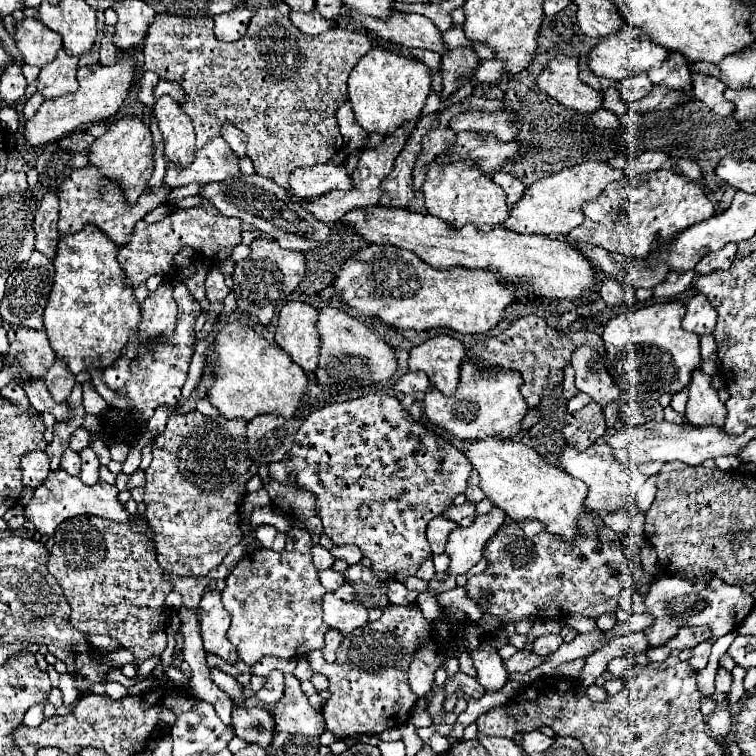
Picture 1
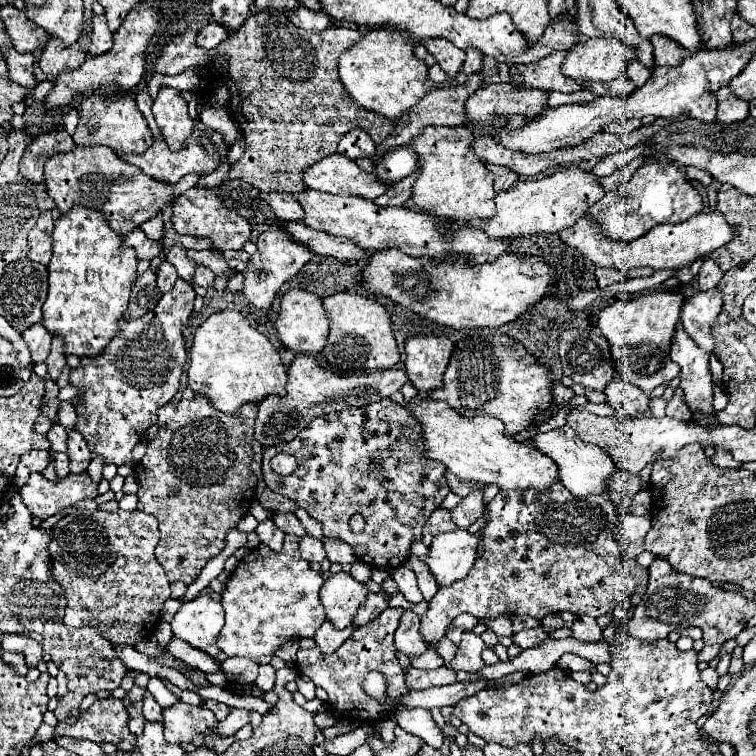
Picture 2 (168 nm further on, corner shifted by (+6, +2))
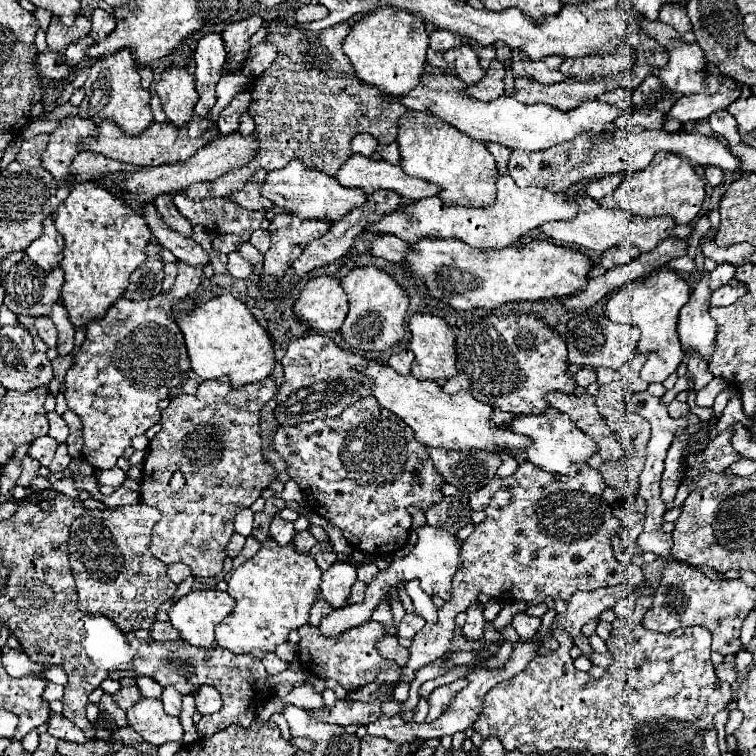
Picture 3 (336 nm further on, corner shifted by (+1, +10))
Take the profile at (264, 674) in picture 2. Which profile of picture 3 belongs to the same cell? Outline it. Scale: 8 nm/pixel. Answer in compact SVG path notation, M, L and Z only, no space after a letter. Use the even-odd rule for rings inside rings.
M268 652L262 658L262 664L264 664L264 668L266 668L268 674L280 674L280 672L284 672L288 668L288 664L284 660L280 660L274 652Z

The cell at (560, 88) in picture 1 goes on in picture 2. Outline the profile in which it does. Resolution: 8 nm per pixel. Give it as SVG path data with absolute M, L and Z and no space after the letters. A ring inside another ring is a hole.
M553 52L551 56L539 60L537 64L525 64L525 66L511 66L509 74L515 82L519 82L525 88L539 88L539 90L557 90L557 92L577 92L581 86L565 78L561 74L561 62L565 58L565 52Z

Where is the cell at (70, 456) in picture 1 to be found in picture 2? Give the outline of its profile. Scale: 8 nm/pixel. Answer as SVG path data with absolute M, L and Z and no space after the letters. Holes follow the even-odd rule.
M57 452L53 456L53 462L55 462L55 472L59 478L65 478L69 474L69 458L65 452Z

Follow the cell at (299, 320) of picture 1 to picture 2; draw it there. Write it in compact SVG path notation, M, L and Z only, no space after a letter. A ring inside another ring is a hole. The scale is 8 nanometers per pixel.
M289 290L281 298L281 312L277 316L277 332L283 340L283 344L295 352L309 352L319 354L323 346L327 344L329 336L329 318L323 308L323 300L317 294L311 294L307 290Z

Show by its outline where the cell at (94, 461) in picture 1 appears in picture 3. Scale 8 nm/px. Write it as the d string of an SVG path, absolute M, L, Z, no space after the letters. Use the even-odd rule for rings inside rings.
M70 410L64 412L62 418L66 420L66 424L68 424L68 428L70 428L70 436L68 436L68 440L66 440L66 444L68 444L68 452L70 452L72 458L76 458L76 456L82 454L82 448L84 448L82 422L80 422L78 416L76 416L74 412L70 412Z

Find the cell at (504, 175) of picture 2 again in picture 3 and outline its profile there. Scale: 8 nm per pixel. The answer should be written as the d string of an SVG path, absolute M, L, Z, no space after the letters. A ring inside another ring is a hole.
M488 144L488 150L490 150L490 154L496 158L498 172L500 172L500 174L506 174L506 170L508 170L508 160L510 160L512 150L506 148L506 146L502 146L502 144Z

